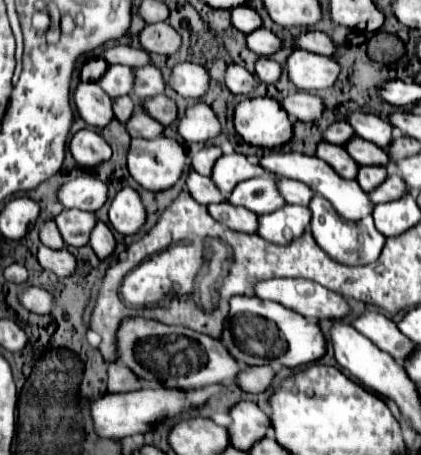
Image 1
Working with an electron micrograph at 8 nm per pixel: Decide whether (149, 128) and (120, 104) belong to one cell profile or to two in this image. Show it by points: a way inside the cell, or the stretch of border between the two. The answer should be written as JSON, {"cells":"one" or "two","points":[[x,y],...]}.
{"cells":"two","points":[[124,124],[128,121],[128,118],[131,118],[134,108],[137,105]]}

